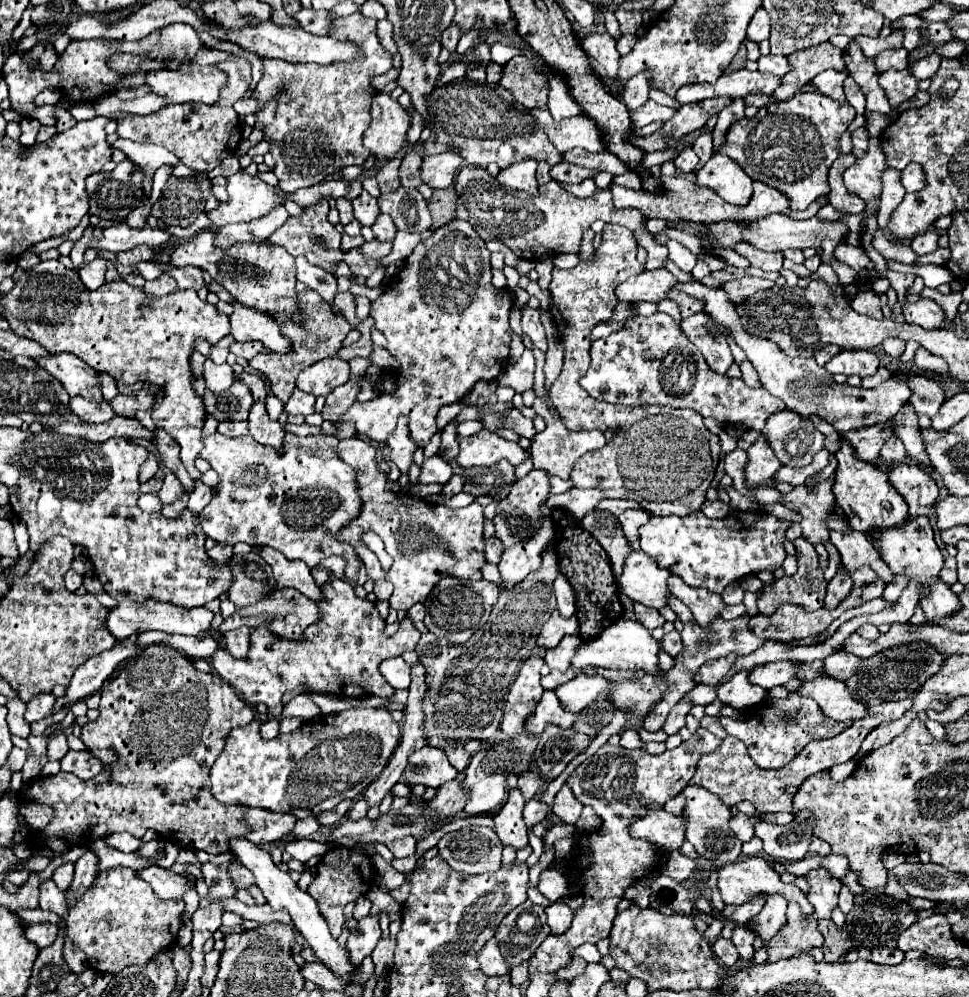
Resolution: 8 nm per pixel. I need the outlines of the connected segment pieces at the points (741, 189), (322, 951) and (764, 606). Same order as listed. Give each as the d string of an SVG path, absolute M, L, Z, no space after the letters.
M713 153L697 171L697 183L715 189L721 199L735 205L747 205L753 193L753 179L735 161L719 153Z
M233 837L229 841L229 847L231 851L235 853L235 859L239 863L243 863L253 875L255 875L255 885L263 891L267 903L273 907L273 909L281 909L285 907L297 927L297 931L307 939L309 947L315 951L315 955L335 973L335 975L341 975L345 981L349 979L349 975L355 971L355 965L349 963L349 957L347 957L347 949L341 947L329 933L329 927L325 923L325 919L319 915L319 909L317 909L317 903L307 895L307 891L301 891L295 881L285 873L281 871L273 861L271 861L271 855L267 851L263 851L261 847L257 847L255 843L247 841L247 839L241 839L241 837Z
M797 537L793 541L795 549L797 549L797 573L795 575L785 575L781 579L775 579L773 583L765 583L763 591L757 595L757 605L759 605L759 613L763 615L771 615L775 613L775 609L781 603L799 603L803 605L807 611L817 611L823 607L823 597L825 597L825 575L823 569L819 565L819 555L815 551L815 547L805 539L805 537Z

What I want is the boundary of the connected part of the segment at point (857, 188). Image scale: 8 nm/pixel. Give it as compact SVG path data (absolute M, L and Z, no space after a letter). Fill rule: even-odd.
M869 139L869 151L857 159L847 171L845 171L845 187L849 193L861 197L865 201L863 219L871 217L879 209L881 201L881 179L887 169L885 155L881 151L879 139Z

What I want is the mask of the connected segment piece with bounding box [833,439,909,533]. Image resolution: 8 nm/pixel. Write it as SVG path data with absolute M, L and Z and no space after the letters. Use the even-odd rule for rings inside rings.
M839 439L839 451L833 457L837 459L833 493L837 497L837 507L843 509L845 517L849 519L853 529L867 533L871 527L893 527L893 525L901 525L909 519L907 517L907 503L893 489L885 471L881 471L879 467L875 467L871 463L859 461L855 457L855 449L851 449L851 445L847 445L847 441L843 441L843 439ZM883 501L889 501L891 509L887 509L883 505Z

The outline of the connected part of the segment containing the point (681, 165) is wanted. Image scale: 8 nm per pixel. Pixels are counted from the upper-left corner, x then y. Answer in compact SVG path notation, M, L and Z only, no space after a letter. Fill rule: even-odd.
M685 147L685 149L679 153L679 157L675 159L677 169L683 171L683 173L691 173L691 171L697 167L697 163L699 163L699 157L695 155L693 147Z

